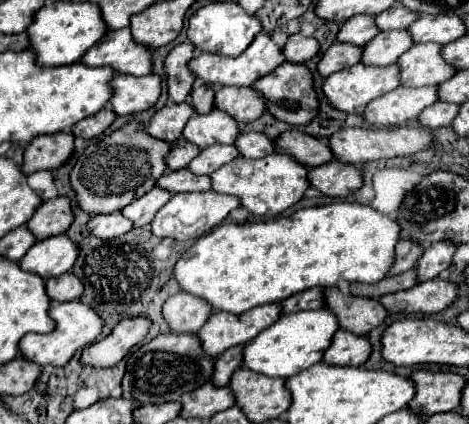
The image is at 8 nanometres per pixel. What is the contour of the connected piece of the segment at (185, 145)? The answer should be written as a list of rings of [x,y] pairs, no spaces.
[[[179,138],[177,142],[171,144],[171,150],[165,156],[165,162],[171,170],[181,170],[181,168],[187,168],[187,162],[193,160],[197,154],[199,154],[199,150],[193,144]]]

